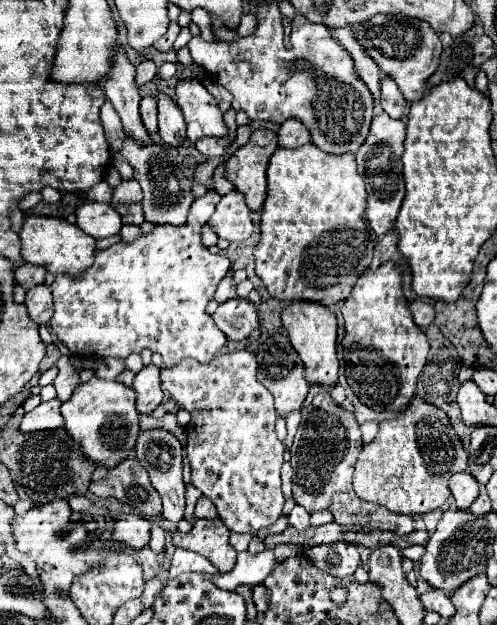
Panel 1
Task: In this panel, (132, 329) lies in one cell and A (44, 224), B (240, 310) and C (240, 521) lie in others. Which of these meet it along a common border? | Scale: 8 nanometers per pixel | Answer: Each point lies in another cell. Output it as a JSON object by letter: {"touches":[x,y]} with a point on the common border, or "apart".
{"A":{"touches":[80,275]},"B":{"touches":[219,328]},"C":{"touches":[192,360]}}

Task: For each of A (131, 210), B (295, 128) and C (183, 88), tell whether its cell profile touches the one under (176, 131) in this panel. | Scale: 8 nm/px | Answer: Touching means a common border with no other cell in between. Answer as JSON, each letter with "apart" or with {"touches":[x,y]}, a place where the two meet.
{"A":"apart","B":"apart","C":{"touches":[183,119]}}

